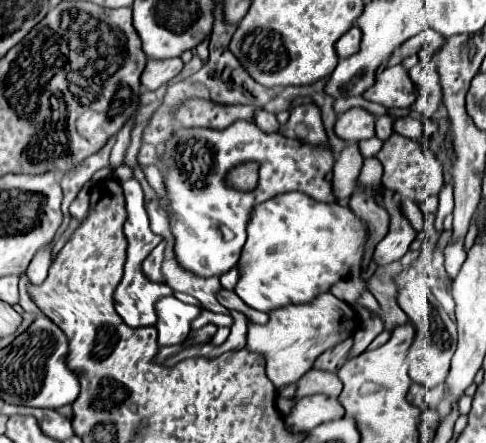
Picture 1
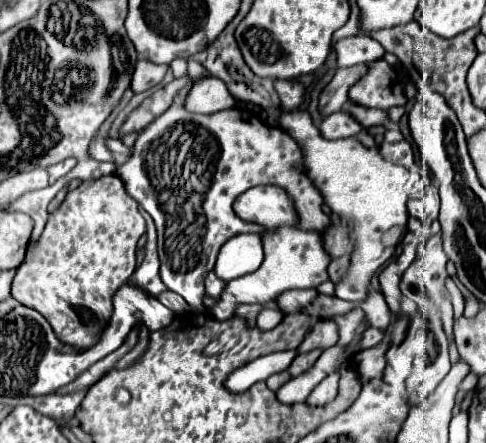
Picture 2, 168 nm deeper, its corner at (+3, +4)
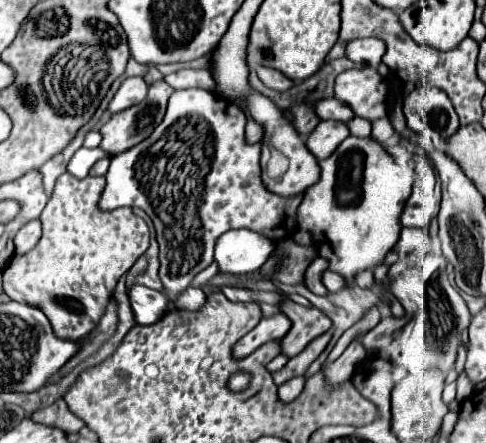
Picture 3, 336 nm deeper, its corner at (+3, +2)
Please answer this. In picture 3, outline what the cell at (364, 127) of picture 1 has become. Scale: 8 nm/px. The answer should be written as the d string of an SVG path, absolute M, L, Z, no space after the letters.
M321 120L317 124L317 128L311 132L311 136L307 138L307 148L317 160L323 160L323 158L331 156L333 150L347 136L351 136L347 124L337 122L337 120Z

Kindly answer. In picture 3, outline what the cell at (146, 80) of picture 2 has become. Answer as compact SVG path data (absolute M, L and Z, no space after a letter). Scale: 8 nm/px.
M141 76L127 78L121 84L121 88L117 90L117 94L113 96L113 100L109 104L109 110L115 114L119 110L125 110L125 108L131 108L131 106L143 102L145 96L147 96L147 90L149 90L149 86Z

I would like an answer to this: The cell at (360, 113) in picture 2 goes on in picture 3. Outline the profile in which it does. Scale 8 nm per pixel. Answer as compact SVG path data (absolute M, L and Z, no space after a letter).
M323 98L315 102L315 112L321 120L339 120L339 122L349 122L355 118L355 112L343 104L337 98Z

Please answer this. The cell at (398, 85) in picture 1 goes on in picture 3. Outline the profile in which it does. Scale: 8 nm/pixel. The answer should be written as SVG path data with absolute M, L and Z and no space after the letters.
M373 66L341 72L335 80L335 98L371 122L385 118L389 112L389 84Z

